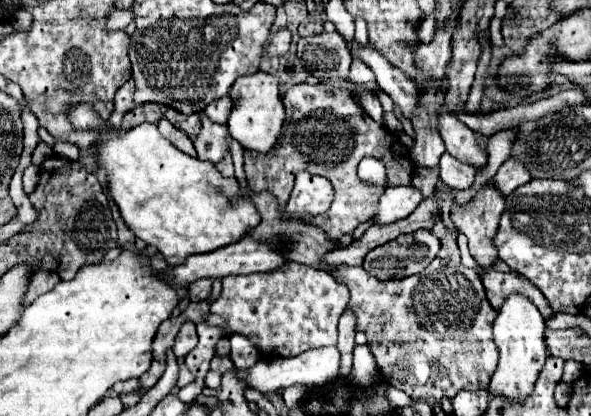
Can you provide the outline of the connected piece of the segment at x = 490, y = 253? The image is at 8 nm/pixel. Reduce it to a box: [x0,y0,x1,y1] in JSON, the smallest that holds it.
[450,180,504,272]

